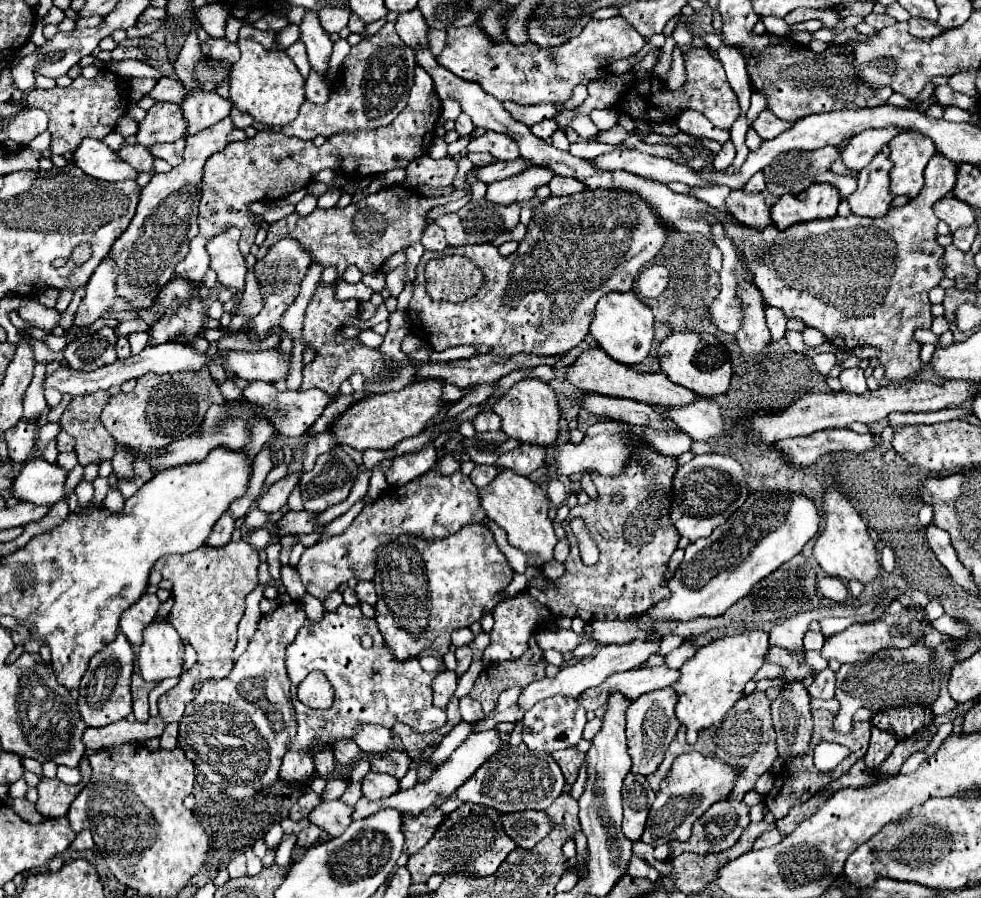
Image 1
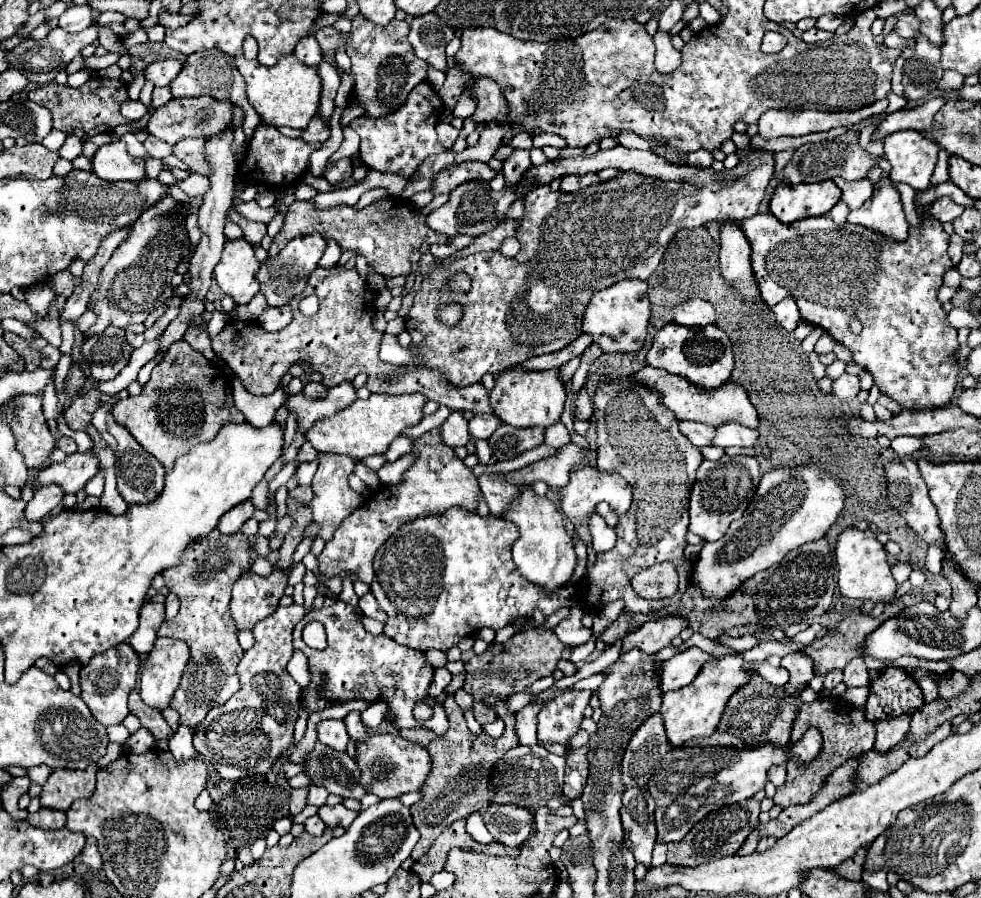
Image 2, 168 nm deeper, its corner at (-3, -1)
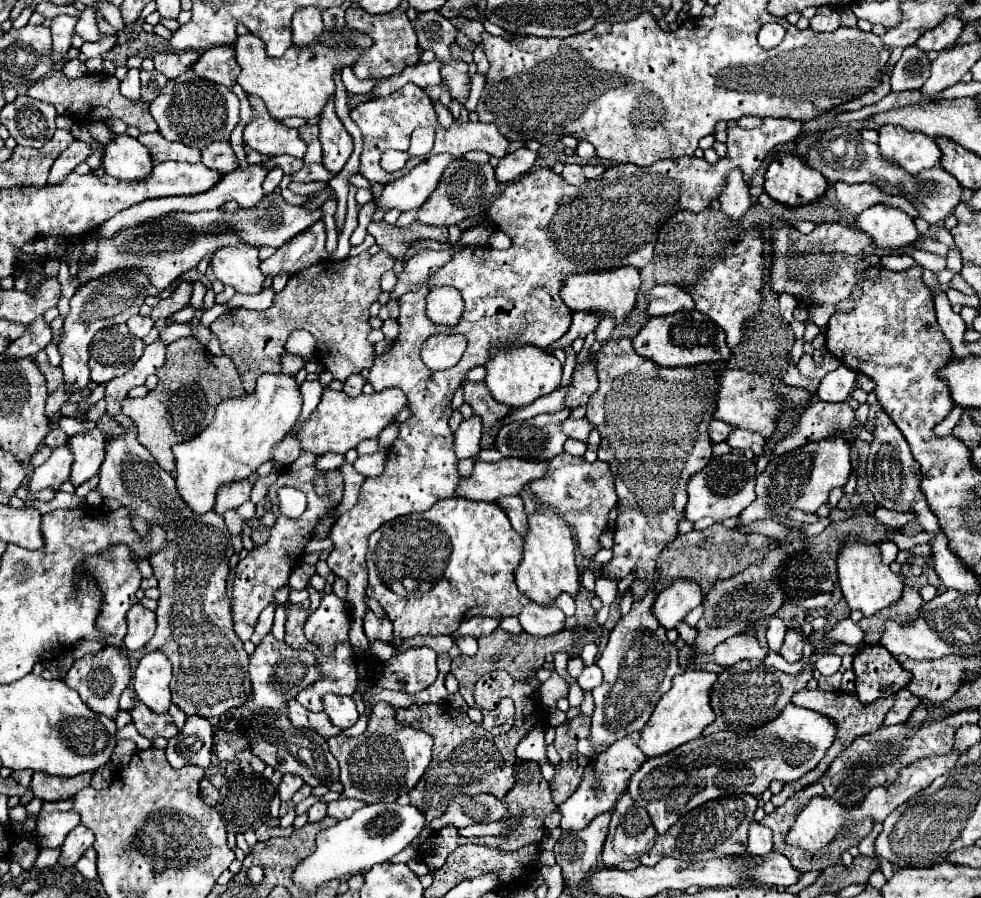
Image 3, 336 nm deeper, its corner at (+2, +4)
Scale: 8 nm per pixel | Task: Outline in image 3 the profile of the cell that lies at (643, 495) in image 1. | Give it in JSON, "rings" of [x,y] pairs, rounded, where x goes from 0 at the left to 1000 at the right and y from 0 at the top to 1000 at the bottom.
{"rings":[[[631,376],[621,379],[609,392],[609,419],[611,432],[598,448],[598,468],[611,479],[611,512],[623,517],[627,530],[627,543],[631,552],[631,577],[627,584],[625,621],[613,633],[617,644],[633,646],[647,637],[649,644],[670,648],[672,617],[692,597],[692,581],[698,577],[700,561],[700,535],[713,526],[725,512],[725,490],[721,486],[721,472],[729,457],[729,430],[731,430],[731,405],[715,405],[706,410],[676,410],[660,399],[651,399],[645,390],[643,379]]]}

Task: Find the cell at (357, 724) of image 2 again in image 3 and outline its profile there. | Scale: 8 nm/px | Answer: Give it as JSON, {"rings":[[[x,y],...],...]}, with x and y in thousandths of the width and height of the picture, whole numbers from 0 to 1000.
{"rings":[[[333,773],[329,777],[329,786],[331,786],[335,802],[346,811],[358,811],[366,802],[366,793],[358,775]]]}

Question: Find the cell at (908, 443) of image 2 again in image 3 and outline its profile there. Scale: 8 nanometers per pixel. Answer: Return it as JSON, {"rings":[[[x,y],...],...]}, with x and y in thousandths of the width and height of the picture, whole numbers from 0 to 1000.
{"rings":[[[973,452],[971,457],[969,457],[969,461],[961,468],[961,470],[957,470],[955,474],[953,474],[953,479],[951,479],[951,483],[953,486],[965,486],[965,483],[969,483],[969,479],[973,477],[973,472],[978,470],[978,463],[980,463],[980,452]]]}

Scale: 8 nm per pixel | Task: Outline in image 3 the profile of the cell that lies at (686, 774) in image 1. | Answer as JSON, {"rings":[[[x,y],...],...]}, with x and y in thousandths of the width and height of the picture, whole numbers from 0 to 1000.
{"rings":[[[804,784],[790,802],[776,811],[764,813],[759,817],[751,815],[731,815],[725,820],[708,822],[676,844],[660,844],[655,855],[645,862],[639,882],[651,893],[660,893],[660,904],[670,929],[678,929],[696,906],[708,902],[725,889],[735,889],[737,884],[768,884],[776,886],[786,869],[810,871],[825,857],[829,857],[841,842],[843,833],[849,829],[851,806],[823,788]]]}

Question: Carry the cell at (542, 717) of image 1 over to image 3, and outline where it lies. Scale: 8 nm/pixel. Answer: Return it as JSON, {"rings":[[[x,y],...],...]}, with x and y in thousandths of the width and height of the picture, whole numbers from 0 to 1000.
{"rings":[[[604,739],[592,748],[592,753],[588,755],[588,762],[592,764],[592,768],[604,768],[607,764],[613,762],[613,757],[615,757],[615,751],[613,751],[611,742]]]}

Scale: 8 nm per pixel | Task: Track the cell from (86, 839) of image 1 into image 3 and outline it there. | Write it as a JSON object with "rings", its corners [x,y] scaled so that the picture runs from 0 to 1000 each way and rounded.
{"rings":[[[91,944],[89,951],[85,951],[85,955],[81,955],[81,960],[76,962],[76,967],[87,978],[99,978],[99,953],[97,953],[97,947]]]}

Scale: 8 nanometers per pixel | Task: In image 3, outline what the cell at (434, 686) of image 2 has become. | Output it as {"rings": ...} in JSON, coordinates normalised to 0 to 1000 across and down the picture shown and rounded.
{"rings":[[[435,719],[419,722],[413,728],[390,737],[384,759],[397,768],[425,773],[443,759],[448,748],[443,733],[445,728]]]}

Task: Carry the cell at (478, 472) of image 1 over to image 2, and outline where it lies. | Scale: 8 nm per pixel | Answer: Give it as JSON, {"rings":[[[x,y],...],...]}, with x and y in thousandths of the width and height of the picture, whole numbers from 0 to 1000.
{"rings":[[[502,527],[502,529],[491,529],[487,531],[489,536],[489,547],[495,553],[495,560],[499,565],[502,573],[514,573],[520,565],[520,560],[530,551],[530,545],[522,542],[520,538],[514,538],[510,533],[510,529]]]}

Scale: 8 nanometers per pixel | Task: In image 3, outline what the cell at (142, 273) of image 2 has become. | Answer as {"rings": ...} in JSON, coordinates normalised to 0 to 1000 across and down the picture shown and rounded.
{"rings":[[[121,301],[117,305],[107,305],[105,310],[95,310],[93,314],[85,316],[78,321],[76,330],[72,332],[72,347],[66,354],[66,374],[60,381],[60,394],[62,394],[62,412],[64,412],[64,430],[60,430],[56,437],[50,439],[48,443],[48,465],[54,459],[60,459],[64,448],[70,445],[72,437],[87,434],[91,428],[91,383],[93,376],[97,374],[99,367],[115,363],[115,361],[125,361],[134,352],[142,350],[142,343],[148,339],[148,332],[154,327],[154,314],[146,301]]]}

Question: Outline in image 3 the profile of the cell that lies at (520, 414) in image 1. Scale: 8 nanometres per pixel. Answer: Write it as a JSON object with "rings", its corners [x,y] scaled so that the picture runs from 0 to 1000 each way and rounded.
{"rings":[[[545,385],[501,390],[501,401],[494,408],[494,428],[505,448],[517,450],[519,454],[533,454],[551,441],[562,439],[572,428],[572,403]]]}

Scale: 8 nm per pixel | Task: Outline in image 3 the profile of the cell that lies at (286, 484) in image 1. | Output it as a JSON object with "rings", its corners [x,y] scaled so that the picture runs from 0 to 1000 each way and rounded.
{"rings":[[[329,506],[321,512],[321,521],[323,523],[344,523],[348,521],[352,514],[352,510],[348,506]]]}

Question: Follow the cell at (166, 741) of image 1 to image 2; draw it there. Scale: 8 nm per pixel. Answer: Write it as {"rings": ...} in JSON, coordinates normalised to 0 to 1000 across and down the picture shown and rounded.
{"rings":[[[183,807],[181,814],[175,818],[173,839],[181,847],[192,847],[192,845],[200,845],[202,843],[202,836],[196,830],[196,821],[198,821],[198,812],[196,810],[188,810],[188,807]]]}

